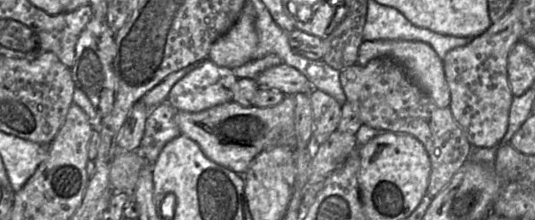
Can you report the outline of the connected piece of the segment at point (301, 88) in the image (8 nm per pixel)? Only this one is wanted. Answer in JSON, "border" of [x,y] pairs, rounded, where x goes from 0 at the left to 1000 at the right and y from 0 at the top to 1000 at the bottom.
{"border":[[[533,286],[493,318],[480,341],[477,368],[486,405],[521,409],[533,436],[579,427],[587,405],[563,327]]]}

